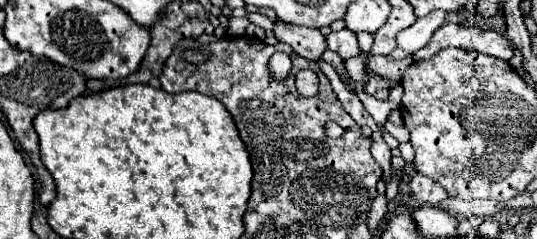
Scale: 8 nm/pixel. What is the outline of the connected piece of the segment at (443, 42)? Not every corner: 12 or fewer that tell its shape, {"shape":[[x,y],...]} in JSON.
{"shape":[[446,23],[416,51],[422,61],[444,47],[462,47],[510,61],[512,43],[492,29]]}

